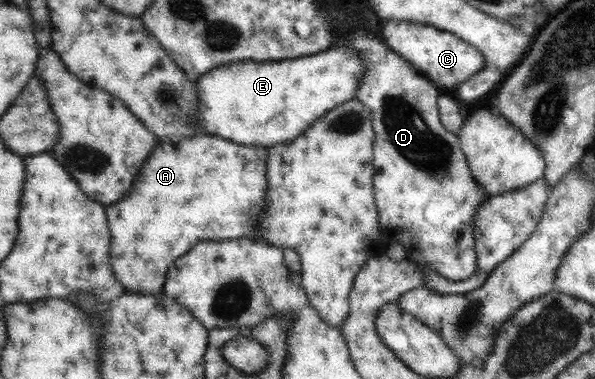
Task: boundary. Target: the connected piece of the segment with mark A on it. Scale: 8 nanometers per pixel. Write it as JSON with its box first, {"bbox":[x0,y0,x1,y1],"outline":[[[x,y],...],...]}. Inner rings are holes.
{"bbox":[105,133,268,294],"outline":[[[201,133],[191,138],[159,140],[127,196],[105,207],[111,235],[110,267],[117,282],[129,293],[163,294],[168,268],[194,244],[204,240],[255,239],[256,224],[268,202],[267,157],[265,147],[245,146]]]}

